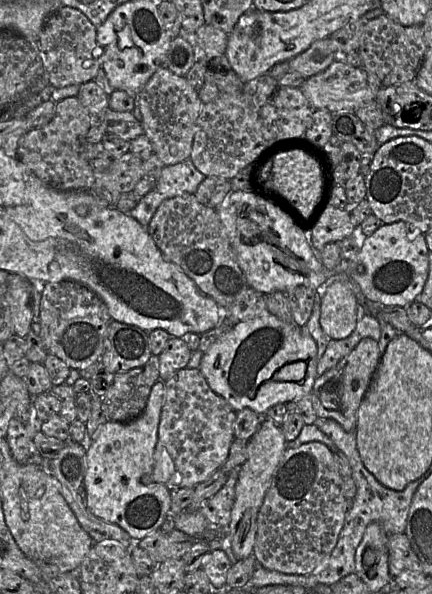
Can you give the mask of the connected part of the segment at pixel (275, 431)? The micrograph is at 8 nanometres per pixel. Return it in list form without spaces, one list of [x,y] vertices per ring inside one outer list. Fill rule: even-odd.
[[[263,416],[258,430],[248,440],[247,455],[240,467],[235,487],[235,500],[231,511],[231,520],[228,525],[228,541],[238,560],[253,555],[258,512],[286,449],[286,440],[281,426]]]

